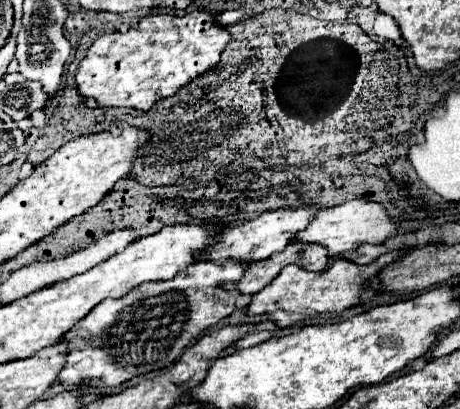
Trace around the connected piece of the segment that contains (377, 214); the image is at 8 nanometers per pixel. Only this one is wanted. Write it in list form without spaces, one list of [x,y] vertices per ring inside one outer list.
[[[356,199],[356,201],[346,201],[346,203],[330,207],[330,209],[320,209],[316,213],[316,217],[312,219],[312,223],[308,223],[308,227],[304,231],[296,233],[294,239],[298,243],[322,245],[322,247],[328,249],[330,257],[338,257],[340,253],[352,251],[352,249],[356,249],[358,245],[364,245],[364,243],[380,245],[392,235],[396,235],[396,225],[390,221],[384,207],[380,203],[372,203],[372,201],[366,201],[366,199]]]

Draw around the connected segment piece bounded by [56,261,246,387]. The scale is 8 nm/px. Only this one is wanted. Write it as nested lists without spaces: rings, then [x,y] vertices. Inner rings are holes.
[[[228,261],[226,265],[218,265],[218,263],[192,263],[186,271],[176,273],[174,279],[170,281],[150,281],[150,283],[142,283],[140,287],[136,287],[132,293],[120,297],[120,299],[106,299],[100,301],[92,313],[88,313],[84,319],[80,319],[80,323],[76,323],[76,327],[72,327],[70,331],[66,331],[60,341],[68,343],[68,355],[66,355],[66,363],[64,369],[60,371],[60,377],[56,377],[58,383],[62,383],[64,387],[82,387],[82,385],[92,385],[92,387],[118,387],[126,381],[130,381],[132,377],[150,373],[150,371],[160,371],[166,369],[170,365],[174,365],[180,355],[184,353],[184,349],[200,335],[204,333],[208,327],[216,325],[218,321],[222,321],[224,317],[228,317],[234,311],[234,303],[238,293],[230,293],[224,291],[222,287],[218,287],[218,283],[222,281],[238,281],[244,273],[246,265]]]

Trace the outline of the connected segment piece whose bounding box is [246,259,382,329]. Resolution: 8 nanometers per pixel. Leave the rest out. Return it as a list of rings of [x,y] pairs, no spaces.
[[[338,259],[336,263],[330,265],[330,269],[326,271],[306,271],[300,269],[296,265],[288,265],[280,271],[280,275],[268,283],[268,287],[264,287],[260,293],[252,295],[252,301],[246,307],[248,315],[266,315],[268,321],[276,323],[276,327],[286,329],[292,327],[308,317],[312,317],[314,313],[340,313],[348,307],[354,307],[364,291],[364,283],[370,277],[376,277],[378,271],[382,267],[378,263],[370,263],[370,265],[356,265],[352,261],[346,259]]]

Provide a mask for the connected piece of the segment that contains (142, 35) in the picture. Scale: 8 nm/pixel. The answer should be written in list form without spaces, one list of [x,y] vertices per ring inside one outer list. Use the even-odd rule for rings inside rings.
[[[192,11],[184,17],[176,15],[148,15],[138,27],[126,33],[110,33],[98,37],[82,59],[76,73],[76,89],[82,99],[94,99],[98,107],[132,107],[138,111],[150,111],[160,99],[172,97],[180,87],[194,81],[198,75],[214,69],[220,61],[220,53],[230,41],[230,33],[214,23],[214,15],[208,11]]]

